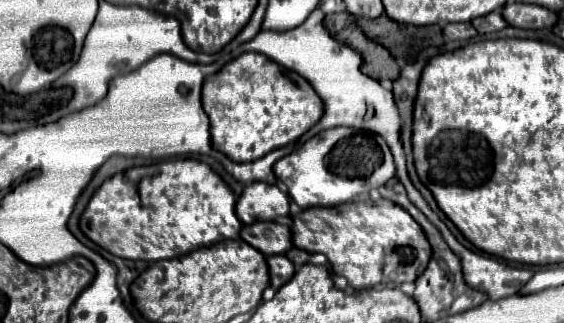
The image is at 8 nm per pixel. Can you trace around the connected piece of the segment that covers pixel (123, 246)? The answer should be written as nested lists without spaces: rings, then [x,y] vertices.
[[[173,159],[131,167],[103,181],[85,207],[79,229],[111,255],[133,261],[161,261],[225,239],[237,239],[241,223],[235,217],[233,191],[209,165]]]

